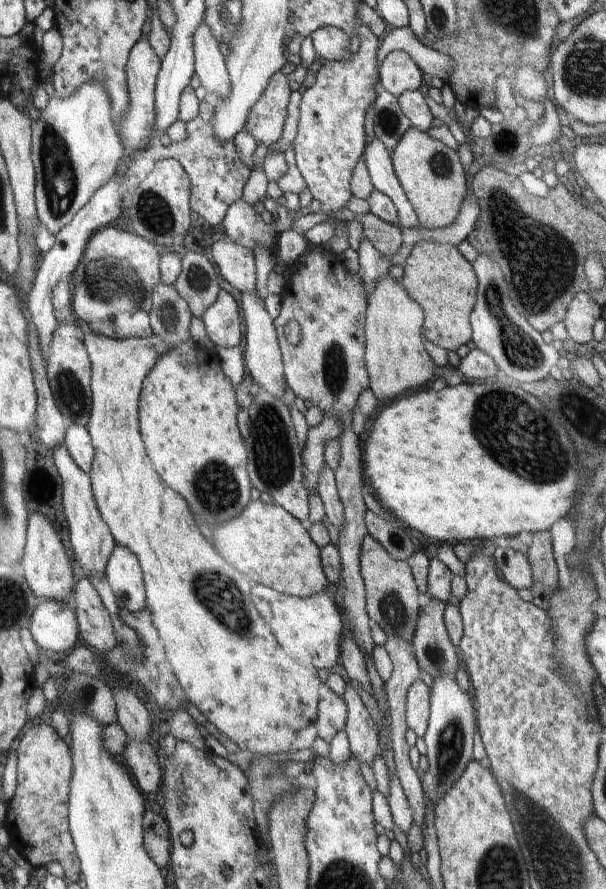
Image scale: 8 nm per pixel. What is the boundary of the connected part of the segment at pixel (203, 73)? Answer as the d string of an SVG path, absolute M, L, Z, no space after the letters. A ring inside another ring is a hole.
M202 21L193 38L195 50L195 75L209 97L227 99L231 93L230 77L222 45L212 37L210 29Z

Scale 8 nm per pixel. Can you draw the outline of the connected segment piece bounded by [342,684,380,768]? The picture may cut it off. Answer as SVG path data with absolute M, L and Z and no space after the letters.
M351 684L346 685L343 699L347 706L345 730L351 754L370 768L380 754L379 736L373 716Z

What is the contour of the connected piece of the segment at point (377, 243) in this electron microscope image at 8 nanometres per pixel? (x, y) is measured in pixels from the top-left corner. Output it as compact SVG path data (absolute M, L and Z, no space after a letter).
M374 213L356 215L356 220L362 224L365 237L385 259L391 259L400 250L404 235L400 226L384 222Z

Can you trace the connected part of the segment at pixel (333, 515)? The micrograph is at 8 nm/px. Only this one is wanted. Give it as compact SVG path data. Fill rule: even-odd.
M326 466L320 473L319 483L317 484L317 493L322 499L325 517L340 531L343 530L345 514L343 513L343 504L341 503L334 471Z

